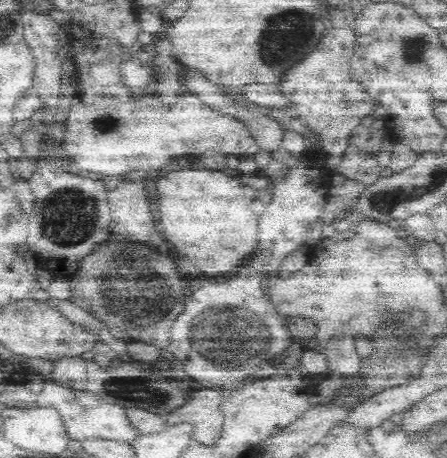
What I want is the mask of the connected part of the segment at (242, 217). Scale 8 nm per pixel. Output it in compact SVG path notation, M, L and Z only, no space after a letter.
M173 171L153 181L157 197L157 231L179 253L187 255L193 265L197 261L215 259L217 267L239 267L245 257L257 249L257 219L263 206L256 205L254 198L243 195L244 187L237 177L217 171Z

